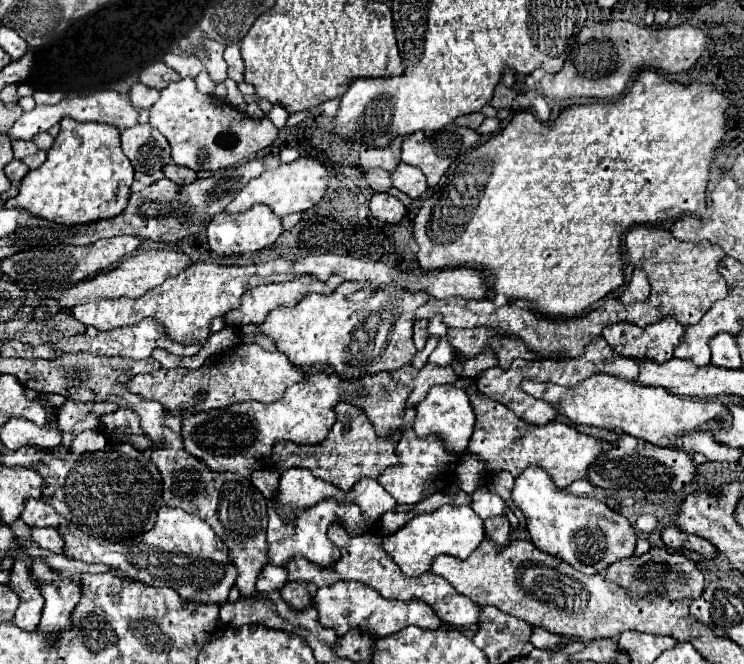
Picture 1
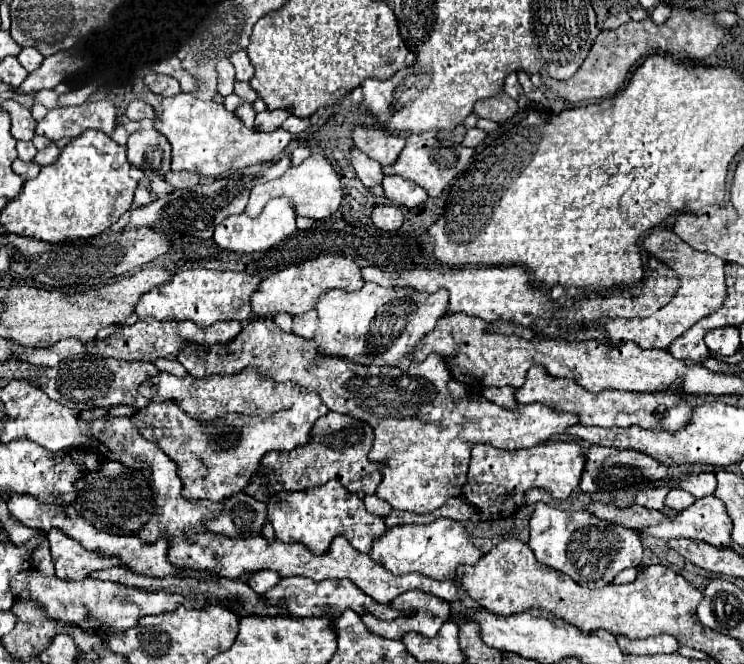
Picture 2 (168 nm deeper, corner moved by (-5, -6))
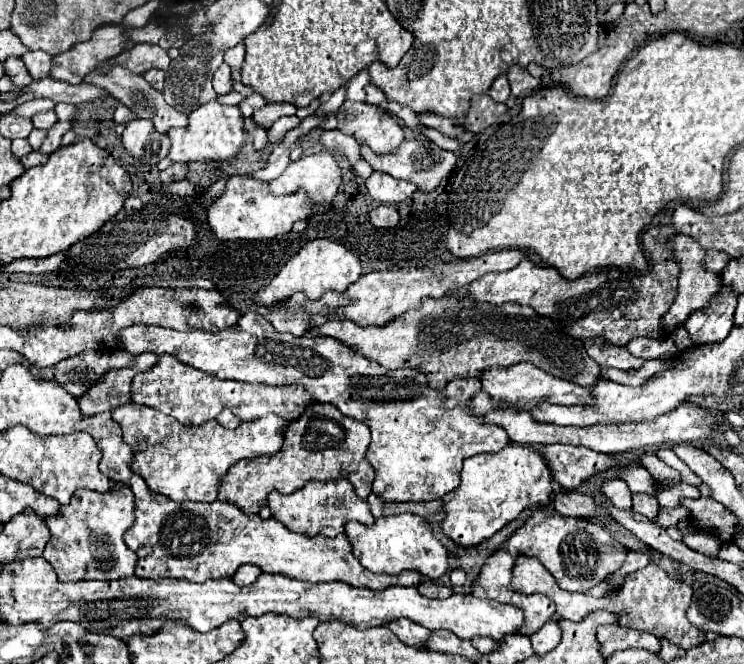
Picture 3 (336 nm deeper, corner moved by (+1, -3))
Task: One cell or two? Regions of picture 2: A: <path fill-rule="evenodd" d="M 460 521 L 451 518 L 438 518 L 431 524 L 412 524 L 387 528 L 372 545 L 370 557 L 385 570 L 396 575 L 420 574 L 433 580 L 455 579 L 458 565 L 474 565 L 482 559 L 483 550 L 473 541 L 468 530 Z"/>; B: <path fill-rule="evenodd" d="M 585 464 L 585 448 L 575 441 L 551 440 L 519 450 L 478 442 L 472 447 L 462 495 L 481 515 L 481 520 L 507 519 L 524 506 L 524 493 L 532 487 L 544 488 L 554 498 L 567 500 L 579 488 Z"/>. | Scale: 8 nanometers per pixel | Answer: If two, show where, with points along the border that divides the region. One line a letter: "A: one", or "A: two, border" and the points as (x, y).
A: one
B: one

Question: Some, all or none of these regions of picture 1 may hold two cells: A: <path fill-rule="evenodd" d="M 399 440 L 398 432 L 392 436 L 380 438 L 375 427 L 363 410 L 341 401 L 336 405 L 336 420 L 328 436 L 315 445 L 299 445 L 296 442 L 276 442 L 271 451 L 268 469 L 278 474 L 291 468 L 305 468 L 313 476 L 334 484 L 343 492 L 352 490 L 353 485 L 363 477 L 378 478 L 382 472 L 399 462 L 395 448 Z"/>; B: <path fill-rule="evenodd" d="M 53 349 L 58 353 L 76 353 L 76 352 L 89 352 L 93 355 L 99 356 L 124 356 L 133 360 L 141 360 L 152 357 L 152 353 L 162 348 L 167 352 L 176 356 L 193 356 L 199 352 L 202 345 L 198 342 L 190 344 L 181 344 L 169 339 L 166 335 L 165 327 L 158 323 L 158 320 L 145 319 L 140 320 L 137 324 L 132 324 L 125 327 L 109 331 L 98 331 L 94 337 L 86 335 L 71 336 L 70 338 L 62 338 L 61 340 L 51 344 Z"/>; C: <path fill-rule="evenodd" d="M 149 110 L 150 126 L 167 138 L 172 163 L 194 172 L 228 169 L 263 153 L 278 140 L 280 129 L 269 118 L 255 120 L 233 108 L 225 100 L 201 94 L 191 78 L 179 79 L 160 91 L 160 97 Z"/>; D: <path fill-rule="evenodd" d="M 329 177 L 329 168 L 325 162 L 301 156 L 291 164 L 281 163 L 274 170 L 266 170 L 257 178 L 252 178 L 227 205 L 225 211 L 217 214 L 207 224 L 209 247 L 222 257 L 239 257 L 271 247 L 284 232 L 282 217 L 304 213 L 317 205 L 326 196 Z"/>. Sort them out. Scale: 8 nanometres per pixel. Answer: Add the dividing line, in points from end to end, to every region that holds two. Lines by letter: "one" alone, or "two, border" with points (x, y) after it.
A: one
B: one
C: one
D: two, border (223, 211), (240, 212), (245, 211), (255, 203), (264, 203), (281, 217)

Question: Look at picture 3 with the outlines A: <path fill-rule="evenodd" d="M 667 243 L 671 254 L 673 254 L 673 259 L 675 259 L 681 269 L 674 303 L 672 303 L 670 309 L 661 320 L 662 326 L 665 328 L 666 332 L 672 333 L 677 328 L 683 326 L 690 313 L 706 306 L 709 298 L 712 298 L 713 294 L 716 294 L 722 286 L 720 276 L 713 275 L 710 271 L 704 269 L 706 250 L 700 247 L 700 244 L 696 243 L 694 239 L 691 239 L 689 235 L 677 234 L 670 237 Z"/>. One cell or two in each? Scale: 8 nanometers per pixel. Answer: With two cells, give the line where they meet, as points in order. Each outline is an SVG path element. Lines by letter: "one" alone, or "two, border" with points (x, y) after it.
A: one

